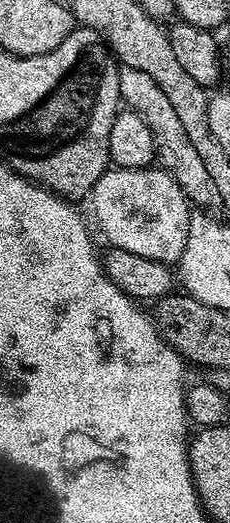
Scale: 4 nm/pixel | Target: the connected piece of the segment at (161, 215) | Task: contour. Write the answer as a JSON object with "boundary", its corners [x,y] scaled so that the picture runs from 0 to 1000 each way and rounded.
{"boundary":[[[670,315],[622,323],[465,323],[396,367],[404,411],[439,424],[474,472],[552,476],[604,491],[765,505],[813,468],[830,390],[761,338]]]}

